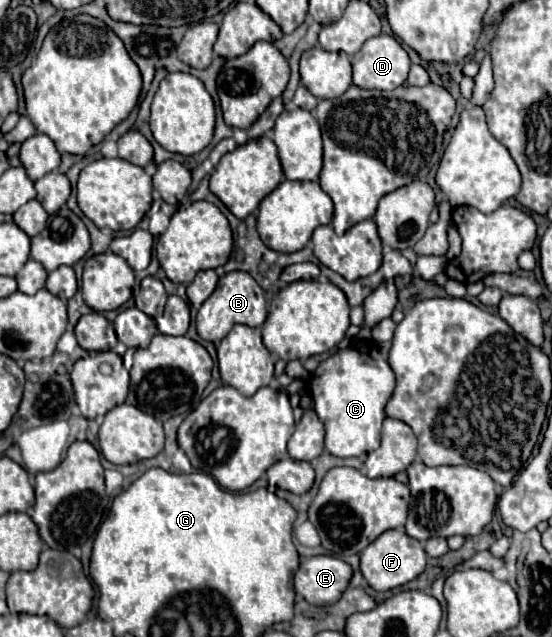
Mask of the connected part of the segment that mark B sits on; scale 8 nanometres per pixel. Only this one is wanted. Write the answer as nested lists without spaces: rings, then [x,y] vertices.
[[[228,272],[226,276],[222,276],[218,280],[214,294],[202,304],[202,308],[196,314],[198,336],[210,342],[220,342],[234,324],[260,326],[264,324],[264,320],[266,320],[266,292],[246,272]]]

